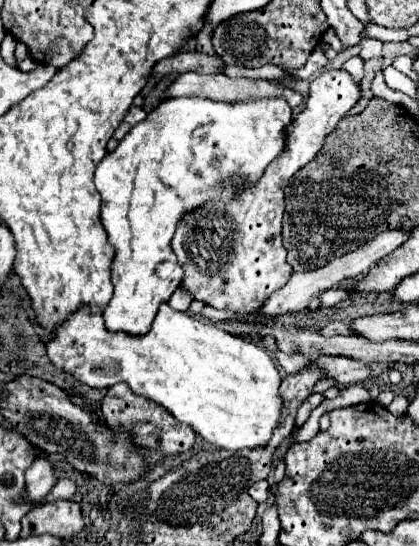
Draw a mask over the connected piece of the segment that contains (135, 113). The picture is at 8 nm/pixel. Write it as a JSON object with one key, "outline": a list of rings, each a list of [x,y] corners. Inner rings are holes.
{"outline":[[[132,105],[130,109],[128,109],[128,113],[126,113],[126,117],[124,117],[124,121],[122,121],[122,135],[114,135],[118,141],[134,127],[134,125],[138,125],[140,121],[144,121],[146,119],[146,109],[144,107],[136,107],[136,105]]]}

